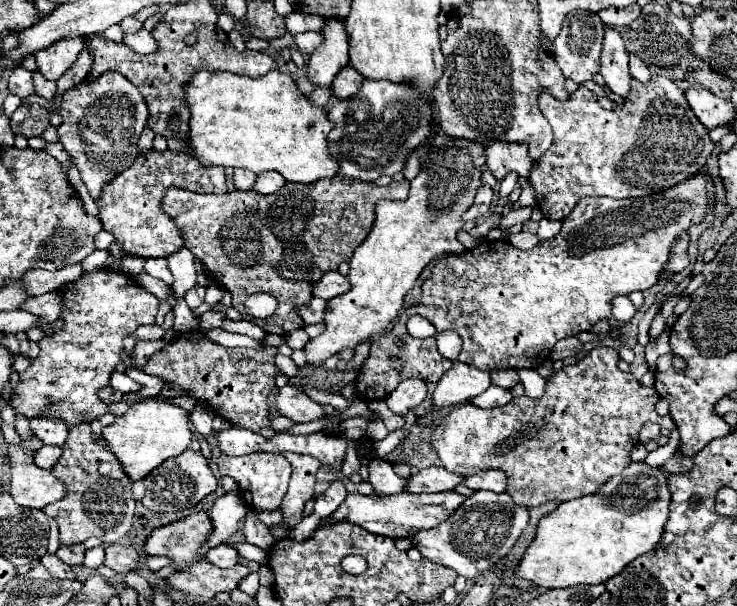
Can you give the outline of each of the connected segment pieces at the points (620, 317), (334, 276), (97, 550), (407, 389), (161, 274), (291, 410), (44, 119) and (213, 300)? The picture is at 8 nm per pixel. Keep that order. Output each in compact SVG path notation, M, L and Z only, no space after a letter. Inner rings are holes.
M618 295L612 299L612 317L620 323L628 323L636 313L636 307L626 295Z
M328 271L324 273L324 277L316 283L316 287L312 289L314 297L320 297L320 299L334 299L342 293L350 291L350 285L348 285L348 279L344 275L340 275L338 271Z
M92 547L86 551L86 559L84 559L84 567L90 569L98 569L104 563L104 547Z
M404 379L392 395L386 397L386 405L390 411L404 415L410 409L416 409L426 397L426 385L420 379Z
M150 258L145 262L144 270L153 277L165 281L167 284L172 285L174 278L168 268L166 258Z
M292 385L278 389L276 409L282 415L294 419L296 423L310 423L310 421L326 417L326 411L322 409L322 405L314 403L310 397L306 397L300 389L296 389Z
M20 105L10 117L10 129L26 139L40 137L50 127L50 111L40 105Z
M217 284L211 285L206 290L205 302L210 305L215 305L222 300L226 290Z

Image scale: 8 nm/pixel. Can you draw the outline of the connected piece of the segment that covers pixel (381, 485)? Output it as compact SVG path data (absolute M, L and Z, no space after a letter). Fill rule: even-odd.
M370 463L368 483L374 487L376 495L396 495L408 485L408 479L396 475L392 463Z

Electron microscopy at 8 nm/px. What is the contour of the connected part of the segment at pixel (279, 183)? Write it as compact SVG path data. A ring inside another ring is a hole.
M264 171L264 173L258 173L256 181L254 181L254 191L256 193L262 193L262 195L268 195L268 193L276 193L278 189L284 187L284 177L276 171Z

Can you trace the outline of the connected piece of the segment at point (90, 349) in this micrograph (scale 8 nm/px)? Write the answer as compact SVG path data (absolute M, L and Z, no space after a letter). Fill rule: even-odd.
M100 269L92 273L84 273L74 283L68 283L62 287L62 307L60 307L60 319L64 325L54 331L52 335L46 335L38 341L40 355L32 361L32 365L20 373L20 383L16 389L16 395L12 399L12 407L16 413L30 417L38 417L42 413L56 415L66 421L68 427L92 421L104 413L108 413L108 405L104 405L98 397L98 391L108 385L110 375L116 367L116 363L122 359L122 339L128 333L134 333L140 325L156 323L156 311L158 311L158 299L142 289L132 277L128 277L122 271L112 269Z

